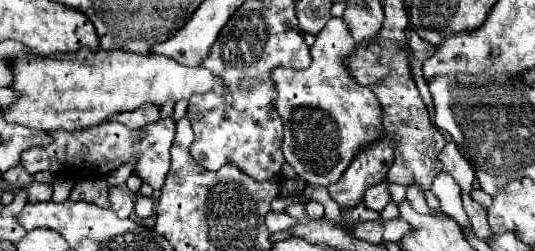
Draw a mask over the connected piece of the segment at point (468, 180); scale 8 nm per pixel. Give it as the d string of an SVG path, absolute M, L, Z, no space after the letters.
M454 142L446 144L442 148L442 152L438 154L438 158L444 164L444 172L448 172L464 192L470 192L472 182L474 182L474 170L472 170L470 162L458 152L456 144Z

